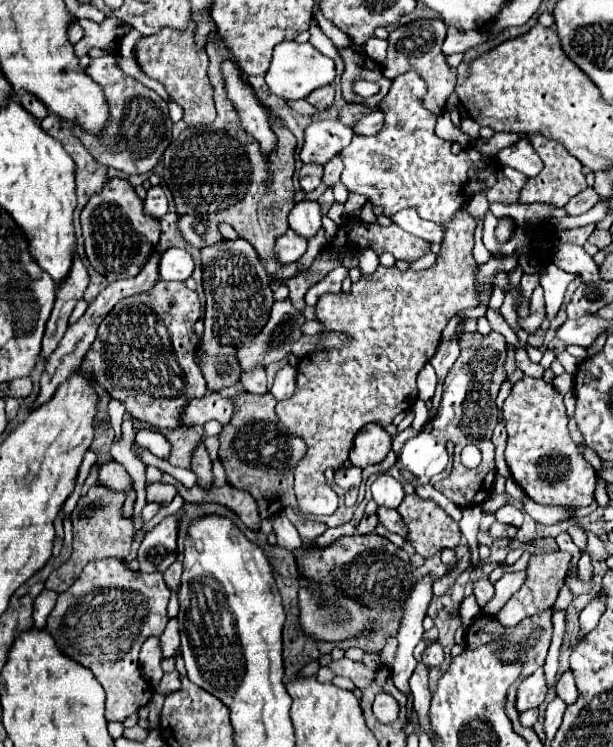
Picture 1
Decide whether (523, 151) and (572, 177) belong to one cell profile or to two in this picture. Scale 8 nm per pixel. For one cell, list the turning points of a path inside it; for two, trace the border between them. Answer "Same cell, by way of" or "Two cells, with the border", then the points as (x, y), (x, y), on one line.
Two cells, with the border (526, 137), (545, 164), (544, 169), (537, 177), (528, 178)

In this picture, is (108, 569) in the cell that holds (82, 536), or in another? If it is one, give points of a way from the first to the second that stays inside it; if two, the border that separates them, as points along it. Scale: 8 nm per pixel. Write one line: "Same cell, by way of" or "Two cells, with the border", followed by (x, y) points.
Two cells, with the border (58, 594), (69, 589), (91, 561), (114, 558), (114, 560), (124, 562)

